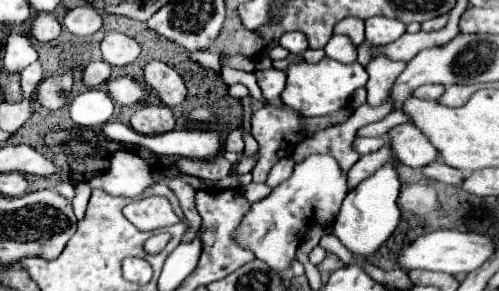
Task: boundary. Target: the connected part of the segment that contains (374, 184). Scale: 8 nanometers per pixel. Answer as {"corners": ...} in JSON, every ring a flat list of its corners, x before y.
{"corners":[[388,160,372,176,362,180,352,192,346,194,346,198,342,202,342,208,338,212,338,218,334,222,334,234,360,260,366,260,368,256,374,256,378,252,378,248,394,232,394,228,398,226,400,210,398,210,396,198,398,198,400,186,402,184,400,184,398,172,392,164,392,160]]}

